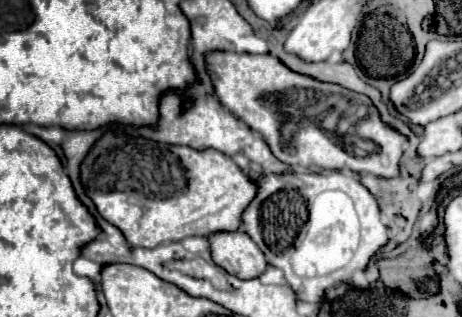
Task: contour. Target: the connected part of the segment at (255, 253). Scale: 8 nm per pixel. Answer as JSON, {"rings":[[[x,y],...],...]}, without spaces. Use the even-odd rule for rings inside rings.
{"rings":[[[216,231],[208,237],[210,255],[228,273],[240,279],[258,277],[268,261],[260,247],[242,231]]]}

